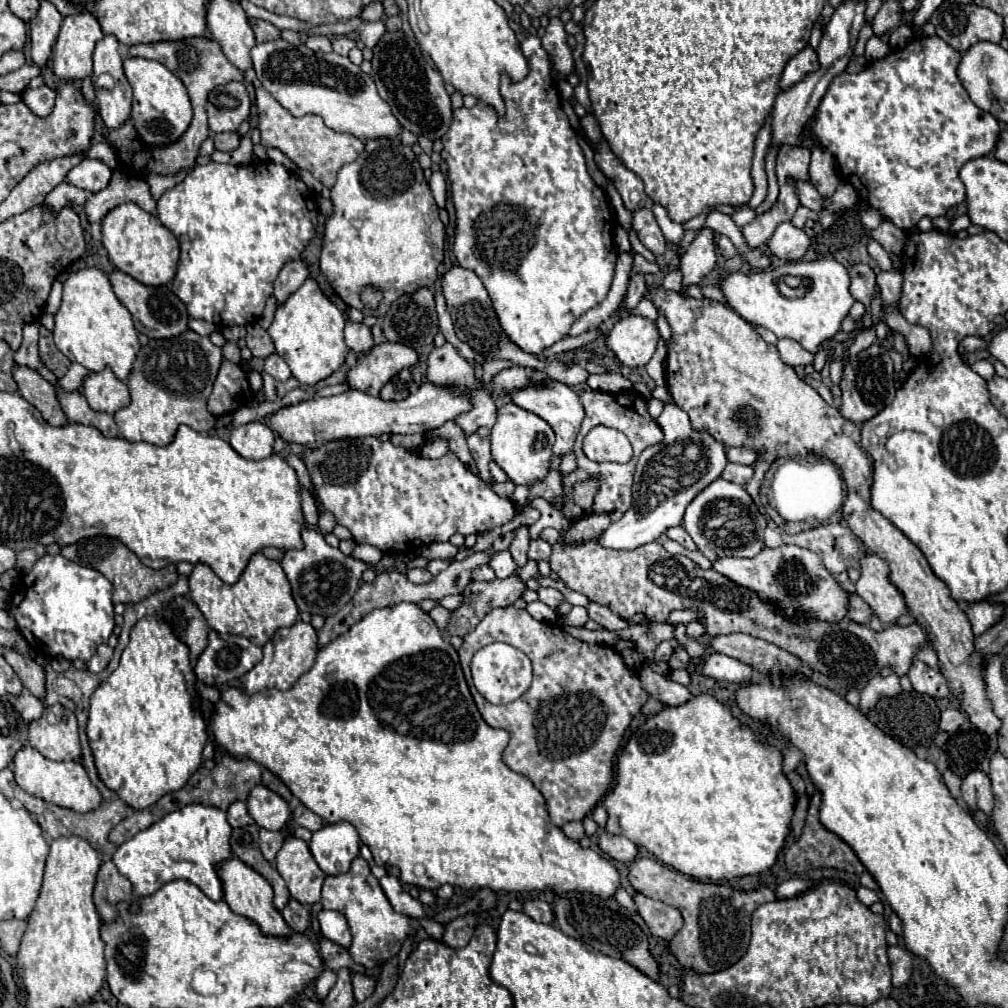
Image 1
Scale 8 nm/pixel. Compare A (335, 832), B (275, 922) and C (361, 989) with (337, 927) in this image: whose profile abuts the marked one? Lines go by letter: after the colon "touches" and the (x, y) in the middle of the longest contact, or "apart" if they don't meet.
A: apart
B: apart
C: apart

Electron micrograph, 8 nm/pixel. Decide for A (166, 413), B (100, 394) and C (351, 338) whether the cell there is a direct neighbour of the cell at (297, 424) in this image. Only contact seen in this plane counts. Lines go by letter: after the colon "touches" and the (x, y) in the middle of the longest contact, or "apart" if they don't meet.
A: apart
B: apart
C: apart

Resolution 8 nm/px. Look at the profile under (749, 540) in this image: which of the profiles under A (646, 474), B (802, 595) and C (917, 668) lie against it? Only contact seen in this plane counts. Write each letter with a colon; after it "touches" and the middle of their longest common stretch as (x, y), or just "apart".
A: touches (696, 495)
B: touches (737, 556)
C: apart

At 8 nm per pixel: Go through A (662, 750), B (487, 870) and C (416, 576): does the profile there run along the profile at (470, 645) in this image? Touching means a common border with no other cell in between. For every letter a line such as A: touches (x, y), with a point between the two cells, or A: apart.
A: touches (613, 773)
B: touches (506, 745)
C: apart

